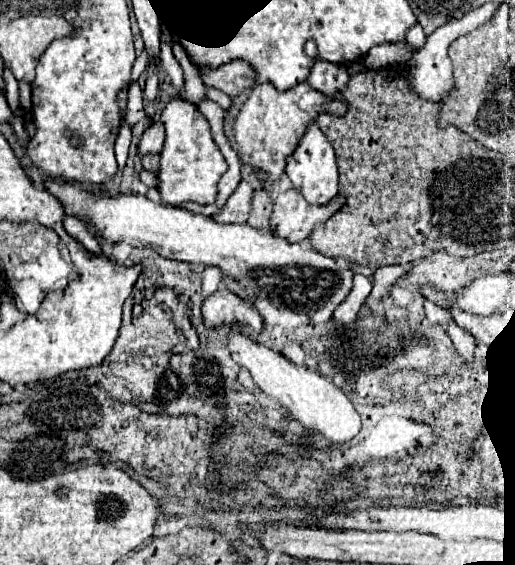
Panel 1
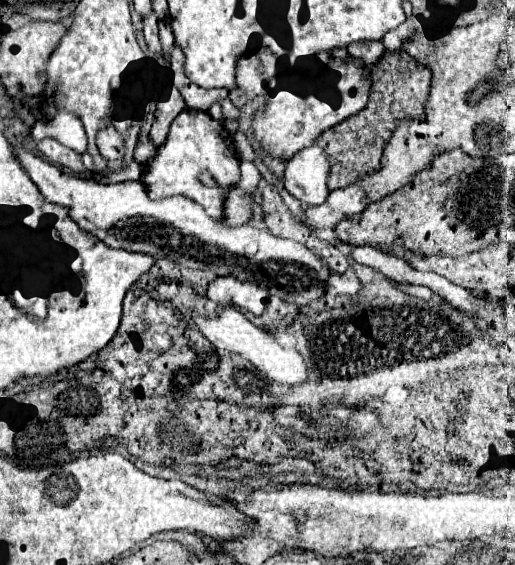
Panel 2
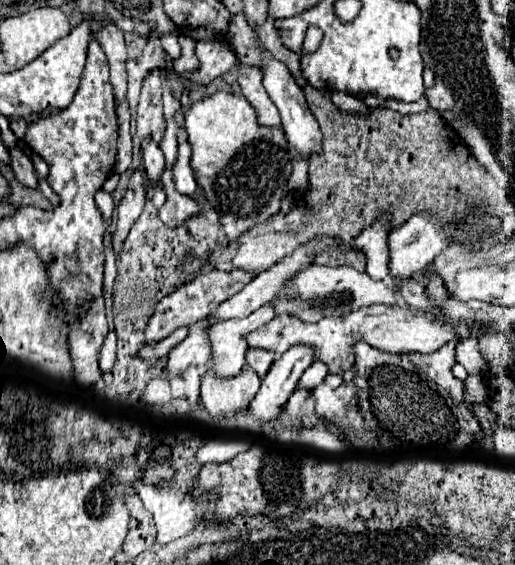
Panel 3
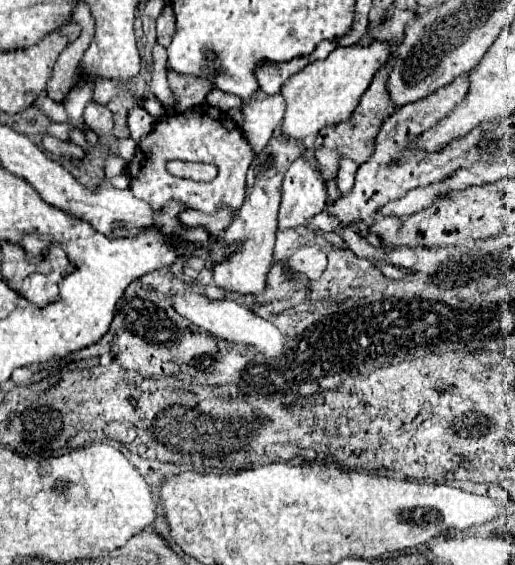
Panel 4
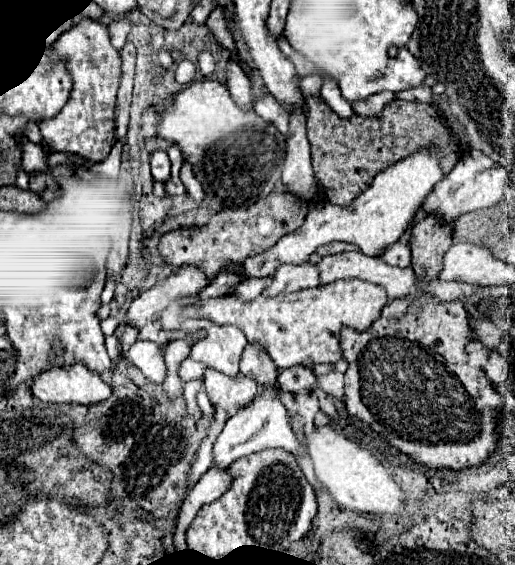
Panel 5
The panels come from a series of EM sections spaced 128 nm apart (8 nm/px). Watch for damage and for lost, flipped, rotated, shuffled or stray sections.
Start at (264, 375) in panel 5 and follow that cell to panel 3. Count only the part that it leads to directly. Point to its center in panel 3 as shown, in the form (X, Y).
(261, 361)

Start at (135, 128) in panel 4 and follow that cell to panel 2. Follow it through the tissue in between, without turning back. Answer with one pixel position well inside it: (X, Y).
(145, 151)

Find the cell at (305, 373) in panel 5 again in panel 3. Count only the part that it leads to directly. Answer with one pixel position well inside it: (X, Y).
(316, 373)

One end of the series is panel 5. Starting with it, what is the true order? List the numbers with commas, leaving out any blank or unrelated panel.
5, 3, 1, 2, 4

